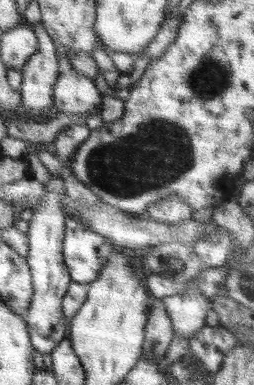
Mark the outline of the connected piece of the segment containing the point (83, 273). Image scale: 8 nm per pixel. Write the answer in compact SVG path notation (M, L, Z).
M67 217L63 239L63 259L72 282L96 281L109 253L116 247L97 231L86 227L75 217Z

